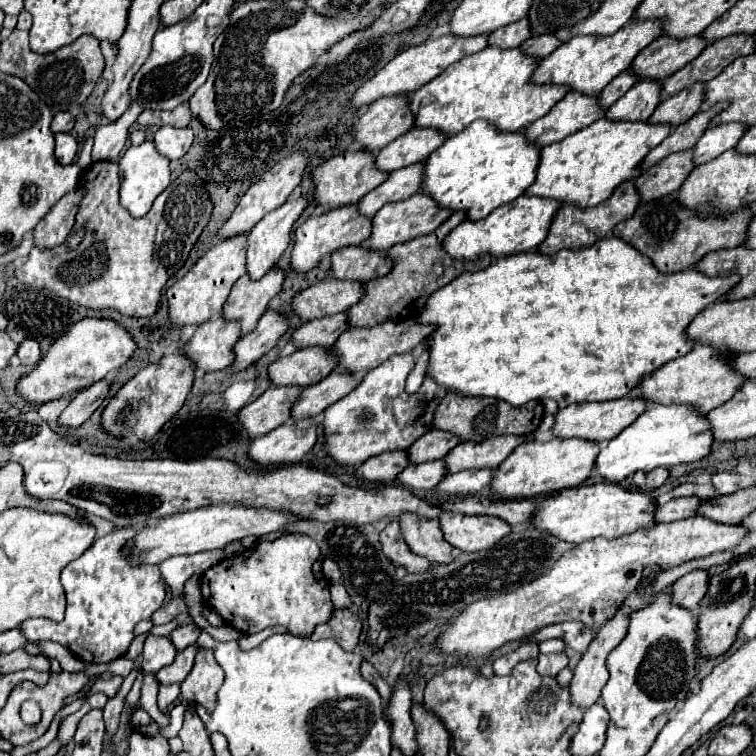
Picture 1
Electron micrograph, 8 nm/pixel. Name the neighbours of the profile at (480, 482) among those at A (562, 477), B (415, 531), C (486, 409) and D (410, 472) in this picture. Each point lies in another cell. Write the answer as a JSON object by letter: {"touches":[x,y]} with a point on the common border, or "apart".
{"A":{"touches":[490,479]},"B":"apart","C":"apart","D":{"touches":[439,479]}}

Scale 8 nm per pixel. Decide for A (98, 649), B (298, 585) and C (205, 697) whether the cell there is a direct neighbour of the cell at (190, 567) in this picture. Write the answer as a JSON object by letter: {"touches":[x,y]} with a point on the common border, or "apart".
{"A":{"touches":[161,577]},"B":{"touches":[213,565]},"C":"apart"}

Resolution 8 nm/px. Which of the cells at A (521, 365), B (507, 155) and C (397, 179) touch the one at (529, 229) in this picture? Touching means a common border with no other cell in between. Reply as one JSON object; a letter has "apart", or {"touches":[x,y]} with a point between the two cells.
{"A":{"touches":[515,254]},"B":{"touches":[494,210]},"C":"apart"}

